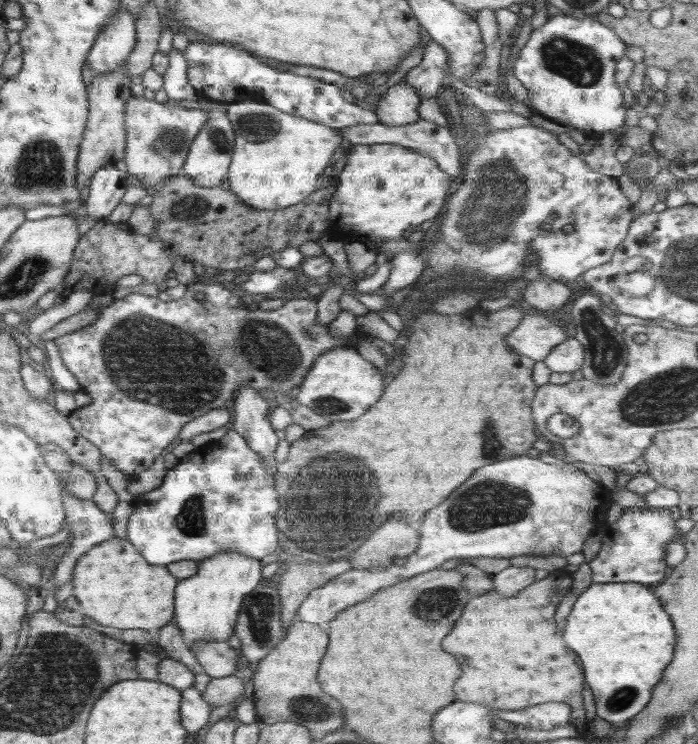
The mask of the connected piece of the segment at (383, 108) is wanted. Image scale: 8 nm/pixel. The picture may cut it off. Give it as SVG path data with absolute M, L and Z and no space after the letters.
M404 79L387 85L374 110L378 115L378 123L392 126L414 123L420 118L418 106L422 101L418 89L407 84Z

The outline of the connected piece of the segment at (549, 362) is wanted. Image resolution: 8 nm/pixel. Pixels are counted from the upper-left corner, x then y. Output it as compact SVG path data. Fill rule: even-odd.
M572 337L556 345L543 361L552 372L573 373L576 370L581 370L584 360L582 343Z

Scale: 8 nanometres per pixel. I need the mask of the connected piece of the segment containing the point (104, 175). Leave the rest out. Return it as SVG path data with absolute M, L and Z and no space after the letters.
M115 165L99 169L90 181L84 213L97 220L110 215L122 200L130 185L129 180L128 172L119 170Z

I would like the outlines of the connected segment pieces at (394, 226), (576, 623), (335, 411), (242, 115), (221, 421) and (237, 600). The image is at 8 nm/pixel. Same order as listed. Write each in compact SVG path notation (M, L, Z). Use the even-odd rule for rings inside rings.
M381 144L373 145L355 145L352 146L348 154L348 161L338 177L338 184L335 192L332 194L332 198L329 200L329 210L328 210L328 223L330 223L329 230L326 233L326 237L336 238L342 241L346 240L399 240L402 238L403 233L406 229L412 226L418 226L430 218L438 217L443 210L444 203L446 203L446 197L448 193L454 186L455 182L451 176L444 172L437 164L435 160L432 160L428 155L423 155L412 149L404 148L400 145L387 144L386 146Z
M637 582L592 583L578 596L572 614L566 620L564 644L580 656L586 682L592 688L596 714L620 728L650 702L652 689L660 682L664 669L673 659L676 635L670 616L649 586L640 586Z
M344 346L325 351L318 356L299 387L295 399L300 405L332 420L332 423L337 423L360 418L375 402L378 402L380 396L384 394L387 383L384 383L384 371L380 371L374 363L364 359L356 348Z
M252 99L229 103L227 117L235 131L235 149L226 176L230 182L229 190L255 209L278 210L302 202L319 188L330 157L345 140L338 129L312 119L283 113L274 106Z
M228 403L226 406L214 408L214 410L210 410L206 414L184 424L178 435L176 435L176 444L191 442L193 438L204 434L204 432L212 432L212 430L218 430L218 428L225 425L229 426L232 420L233 412Z
M221 553L200 561L198 572L180 579L176 585L174 623L182 630L182 638L190 647L200 642L227 642L233 635L242 601L261 583L260 560L235 553Z

